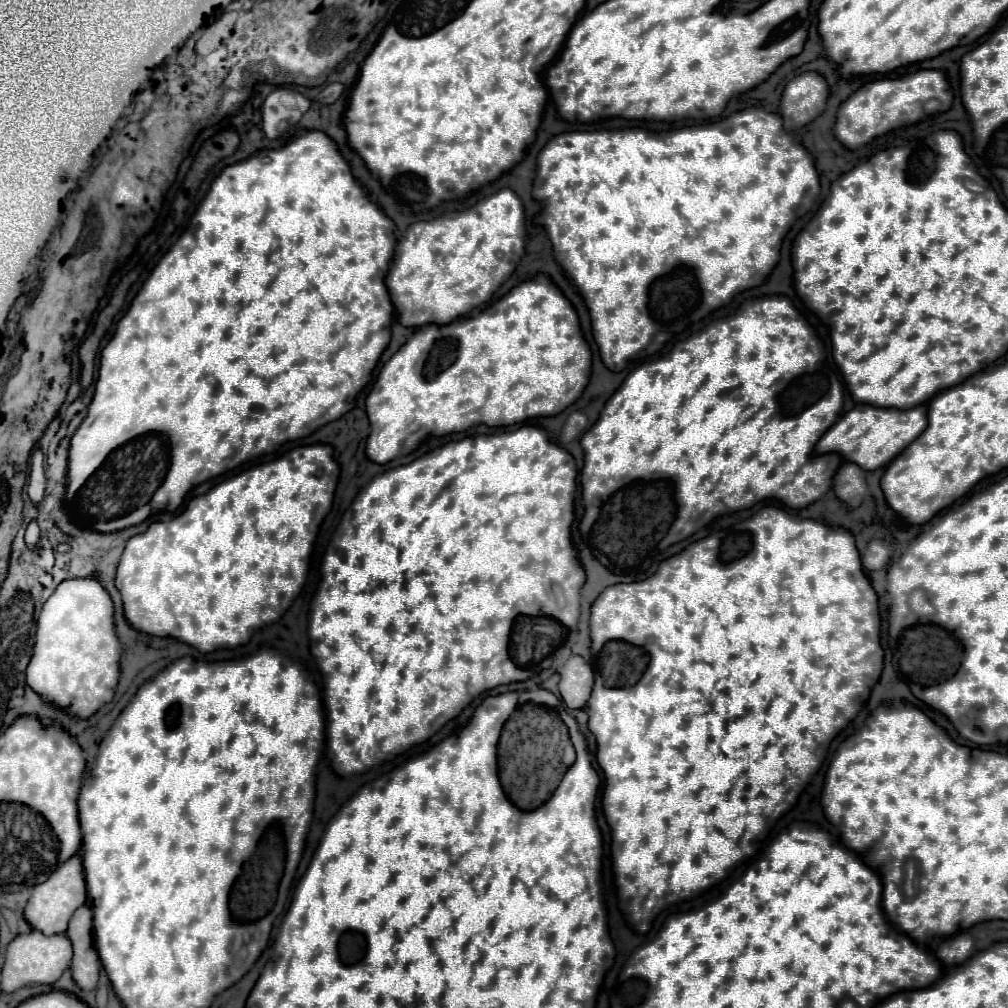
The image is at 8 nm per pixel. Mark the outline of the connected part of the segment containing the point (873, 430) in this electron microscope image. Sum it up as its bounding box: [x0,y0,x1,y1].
[815,405,927,471]

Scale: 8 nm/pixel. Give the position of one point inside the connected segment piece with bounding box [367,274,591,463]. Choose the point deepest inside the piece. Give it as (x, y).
(525, 356)

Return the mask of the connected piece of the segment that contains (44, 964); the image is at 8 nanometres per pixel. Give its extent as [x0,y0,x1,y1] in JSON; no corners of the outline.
[1,929,73,993]

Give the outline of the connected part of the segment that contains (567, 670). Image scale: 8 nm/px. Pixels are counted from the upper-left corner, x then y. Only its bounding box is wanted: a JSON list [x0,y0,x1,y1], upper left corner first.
[559,655,595,709]

